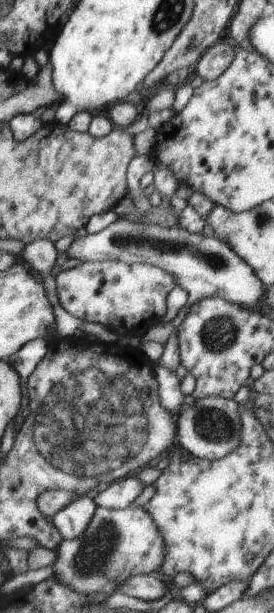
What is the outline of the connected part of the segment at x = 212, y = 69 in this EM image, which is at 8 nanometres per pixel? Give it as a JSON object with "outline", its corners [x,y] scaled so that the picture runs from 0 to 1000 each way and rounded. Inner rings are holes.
{"outline":[[[828,70],[781,72],[726,96],[715,119],[741,132],[803,126],[858,95],[858,80]]]}

